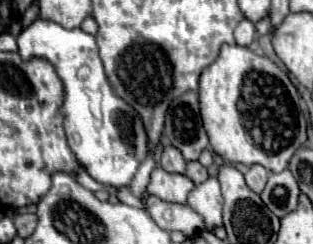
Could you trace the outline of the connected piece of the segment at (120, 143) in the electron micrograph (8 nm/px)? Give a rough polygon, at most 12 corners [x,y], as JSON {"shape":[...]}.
{"shape":[[37,18],[23,60],[63,80],[67,144],[93,180],[127,186],[149,154],[95,36]]}

